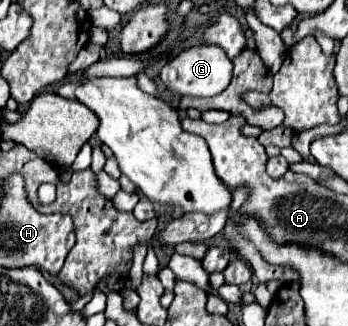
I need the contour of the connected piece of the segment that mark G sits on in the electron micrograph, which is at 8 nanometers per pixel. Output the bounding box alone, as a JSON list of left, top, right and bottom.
[160,45,232,97]

